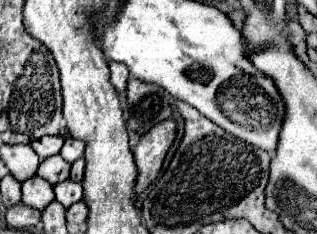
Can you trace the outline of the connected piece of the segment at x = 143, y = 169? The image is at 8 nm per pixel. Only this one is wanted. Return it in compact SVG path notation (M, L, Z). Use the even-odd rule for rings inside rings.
M171 118L153 126L147 134L141 136L139 144L133 148L135 164L139 170L135 180L135 194L141 194L157 178L173 140L175 140L175 120Z

